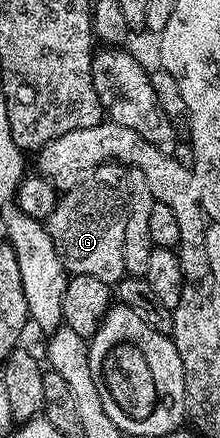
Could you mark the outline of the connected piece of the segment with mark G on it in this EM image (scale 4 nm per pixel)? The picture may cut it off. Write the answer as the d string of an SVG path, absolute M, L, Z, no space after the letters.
M105 163L82 182L65 192L57 200L54 212L45 220L46 232L52 237L52 245L60 257L63 268L70 275L100 277L100 281L116 285L126 275L124 265L124 225L128 225L126 208L130 202L130 182L126 176L127 168L121 163Z

